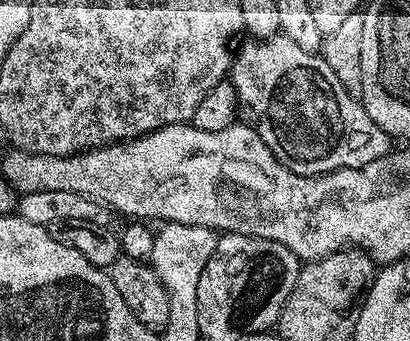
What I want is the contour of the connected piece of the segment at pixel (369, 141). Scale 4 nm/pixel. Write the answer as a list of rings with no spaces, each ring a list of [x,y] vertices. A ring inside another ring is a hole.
[[[282,34],[274,35],[268,39],[248,38],[246,40],[241,48],[237,47],[235,49],[230,69],[230,83],[236,91],[236,102],[243,111],[245,108],[250,115],[256,116],[254,127],[257,134],[262,138],[262,142],[266,142],[266,146],[270,146],[270,150],[287,168],[303,176],[321,176],[323,172],[333,172],[334,170],[342,170],[343,168],[361,168],[393,151],[393,137],[387,136],[374,123],[370,118],[370,114],[366,114],[363,103],[357,97],[346,94],[346,86],[342,86],[342,82],[338,82],[337,76],[334,75],[334,70],[330,70],[330,66],[326,66],[323,56],[315,52],[302,50],[302,46],[298,46],[298,42],[294,42],[294,38],[286,38]]]

